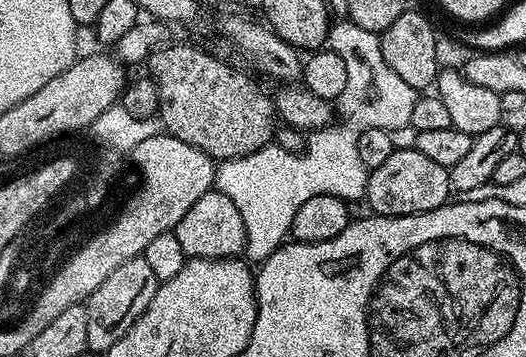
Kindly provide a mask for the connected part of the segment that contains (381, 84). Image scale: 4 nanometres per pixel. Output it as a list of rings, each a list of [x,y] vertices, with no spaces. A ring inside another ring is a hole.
[[[349,20],[336,21],[328,30],[326,45],[345,60],[345,72],[349,72],[345,92],[341,92],[337,99],[337,110],[351,115],[344,122],[336,121],[308,133],[307,149],[303,154],[283,151],[276,144],[268,144],[249,156],[218,163],[214,189],[229,196],[237,212],[241,212],[247,233],[245,254],[252,263],[262,263],[278,246],[288,241],[293,216],[297,216],[305,200],[313,200],[313,196],[322,194],[332,194],[344,200],[362,199],[366,195],[369,171],[361,160],[357,160],[359,133],[370,126],[391,124],[387,122],[410,124],[413,120],[413,104],[417,104],[420,91],[405,84],[405,80],[385,64],[379,39],[380,35],[369,32],[369,28],[361,28]]]

